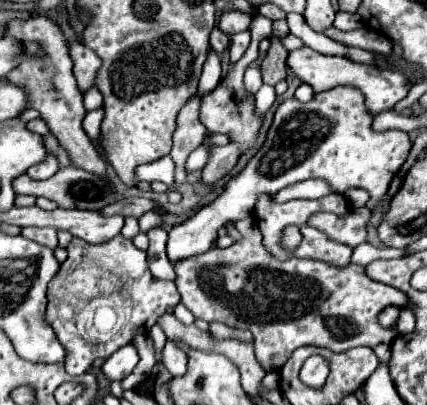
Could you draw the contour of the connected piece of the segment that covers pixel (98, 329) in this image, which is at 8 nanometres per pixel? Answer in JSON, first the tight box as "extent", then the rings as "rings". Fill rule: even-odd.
{"extent":[46,234,180,374],"rings":[[[122,234],[114,236],[110,241],[103,244],[88,244],[88,242],[74,237],[74,240],[68,244],[66,250],[68,250],[66,262],[60,264],[60,270],[56,272],[56,276],[54,276],[54,278],[50,280],[50,284],[48,284],[48,312],[46,312],[46,320],[48,320],[50,326],[54,328],[60,344],[62,344],[64,350],[66,350],[66,358],[64,358],[66,372],[70,372],[70,374],[84,374],[84,372],[92,366],[92,362],[94,362],[96,358],[108,358],[108,356],[114,354],[118,348],[122,348],[122,346],[126,346],[128,342],[132,342],[132,338],[134,338],[136,334],[146,334],[146,332],[150,332],[150,324],[148,324],[148,322],[152,320],[152,324],[156,324],[154,320],[158,320],[170,306],[176,306],[176,304],[180,302],[180,296],[178,296],[178,290],[176,290],[174,282],[170,282],[170,280],[156,280],[152,277],[152,272],[150,272],[150,268],[148,268],[148,264],[146,264],[146,252],[138,250],[138,248],[132,244],[132,240],[124,238]]]}

